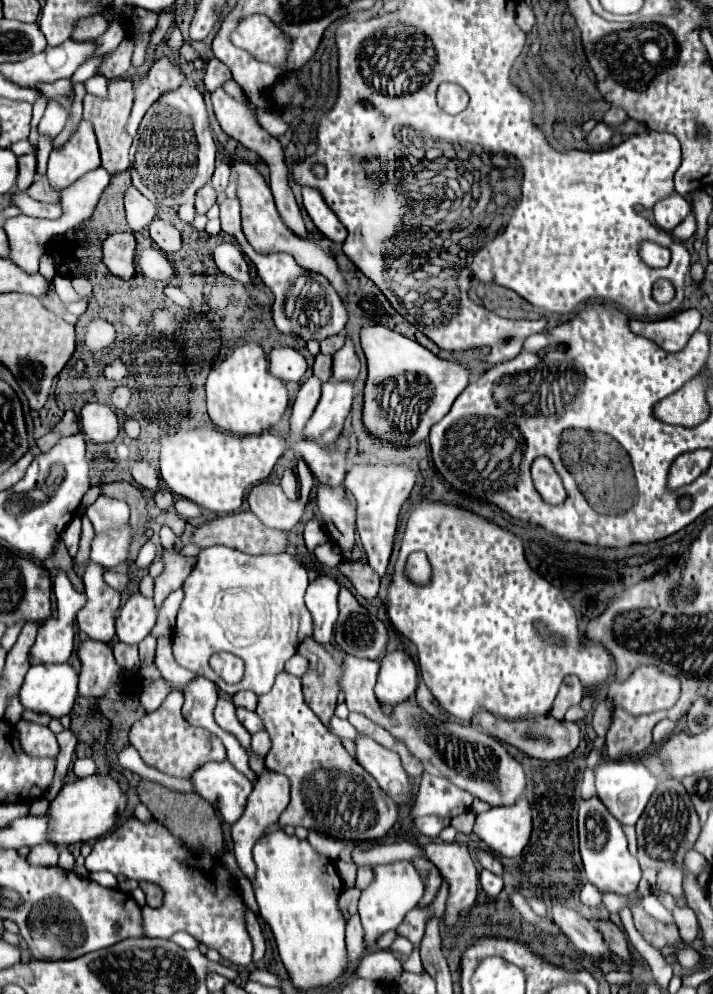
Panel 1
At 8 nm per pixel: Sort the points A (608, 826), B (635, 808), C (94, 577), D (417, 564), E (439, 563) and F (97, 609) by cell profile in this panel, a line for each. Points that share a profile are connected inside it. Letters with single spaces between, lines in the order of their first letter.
A
B
C F
D
E

